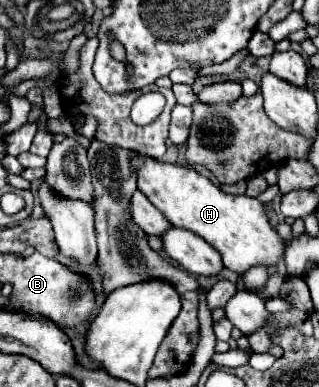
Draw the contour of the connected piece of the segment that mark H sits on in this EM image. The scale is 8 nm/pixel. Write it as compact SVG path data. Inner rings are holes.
M134 155L130 165L138 175L138 189L148 201L176 227L184 227L210 243L224 261L224 267L234 273L244 273L254 265L274 265L282 255L284 241L266 221L264 205L248 195L230 195L216 187L208 177L202 177L192 167L164 163L154 157Z

